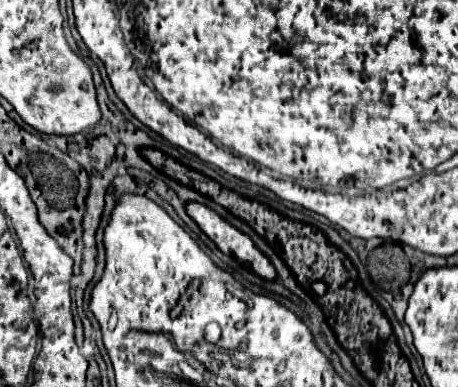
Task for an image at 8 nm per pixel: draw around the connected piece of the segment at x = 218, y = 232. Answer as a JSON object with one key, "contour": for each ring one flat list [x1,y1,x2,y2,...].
{"contour":[[190,201,186,203,186,213,198,223,198,227,218,245,218,249,226,255,236,257,238,261,246,263,264,279,276,279,276,271,270,259,252,243,252,239,222,219,214,209]]}

